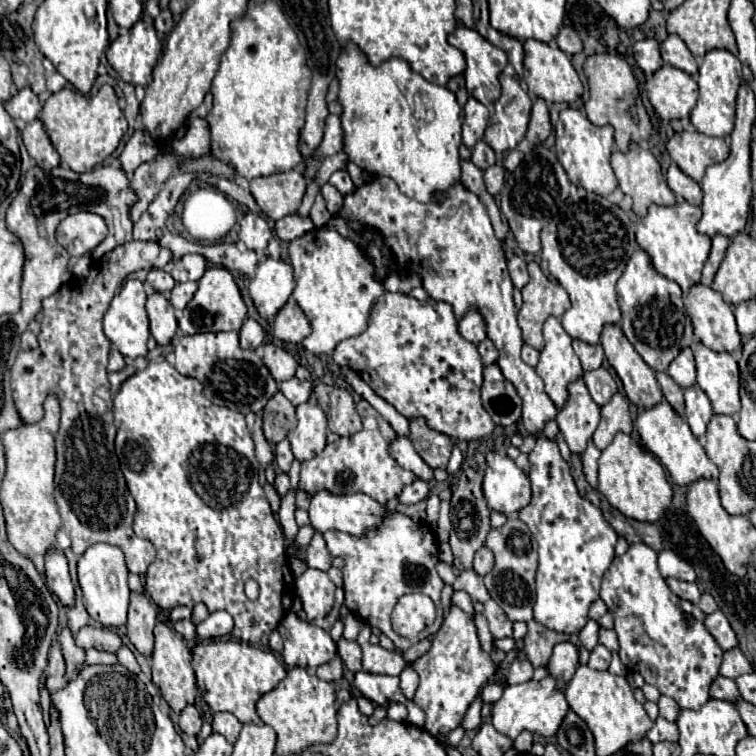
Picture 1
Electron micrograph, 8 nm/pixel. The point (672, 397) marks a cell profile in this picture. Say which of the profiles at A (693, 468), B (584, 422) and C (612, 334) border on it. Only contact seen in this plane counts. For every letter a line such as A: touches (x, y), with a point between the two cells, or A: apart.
A: touches (672, 407)
B: apart
C: touches (659, 385)

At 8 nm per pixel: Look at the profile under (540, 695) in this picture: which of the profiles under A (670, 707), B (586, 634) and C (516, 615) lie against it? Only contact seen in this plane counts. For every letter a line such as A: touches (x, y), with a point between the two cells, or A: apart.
A: apart
B: apart
C: apart

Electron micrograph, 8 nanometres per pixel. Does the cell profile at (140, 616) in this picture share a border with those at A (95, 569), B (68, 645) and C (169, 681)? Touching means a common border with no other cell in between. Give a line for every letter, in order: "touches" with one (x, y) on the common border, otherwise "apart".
A: touches (127, 608)
B: apart
C: touches (153, 638)

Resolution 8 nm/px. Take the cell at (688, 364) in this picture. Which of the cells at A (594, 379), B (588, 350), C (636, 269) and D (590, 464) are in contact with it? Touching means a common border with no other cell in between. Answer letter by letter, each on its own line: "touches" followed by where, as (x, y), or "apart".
A: apart
B: apart
C: touches (676, 355)
D: apart

